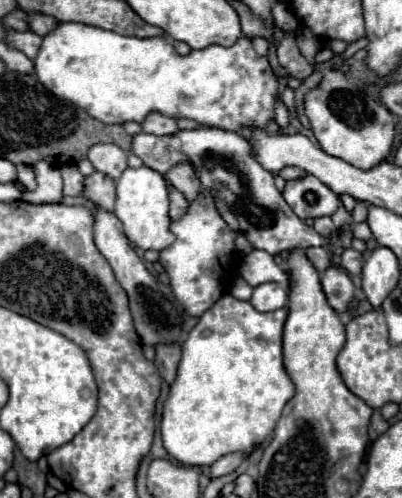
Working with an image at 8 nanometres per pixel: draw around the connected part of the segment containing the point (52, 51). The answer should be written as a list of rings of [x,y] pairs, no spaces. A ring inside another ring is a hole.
[[[58,23],[48,35],[44,35],[34,59],[34,73],[48,91],[72,101],[102,123],[142,123],[150,111],[160,111],[170,117],[186,115],[188,119],[198,119],[198,123],[206,127],[226,131],[238,131],[246,127],[246,123],[266,127],[268,121],[274,119],[274,95],[278,89],[278,79],[268,59],[252,49],[248,37],[240,37],[232,47],[210,45],[182,57],[174,51],[168,39],[126,37],[84,23]]]

